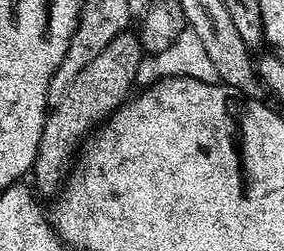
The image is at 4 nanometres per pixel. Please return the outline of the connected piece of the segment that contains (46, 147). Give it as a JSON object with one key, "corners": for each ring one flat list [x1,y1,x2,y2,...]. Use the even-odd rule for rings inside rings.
{"corners":[[128,29,117,37,107,39,101,53,97,53,97,57,93,57,93,61,89,61,89,65,85,65,85,69,81,69,81,73,77,73,77,77,67,83,65,93,61,93,61,97,54,100,53,106,47,112,33,168,36,183,34,186,40,192,56,190,55,182,68,174,77,152,84,146,88,136,127,102,132,94,131,87,136,86,137,69,144,54,140,36,134,30]]}

